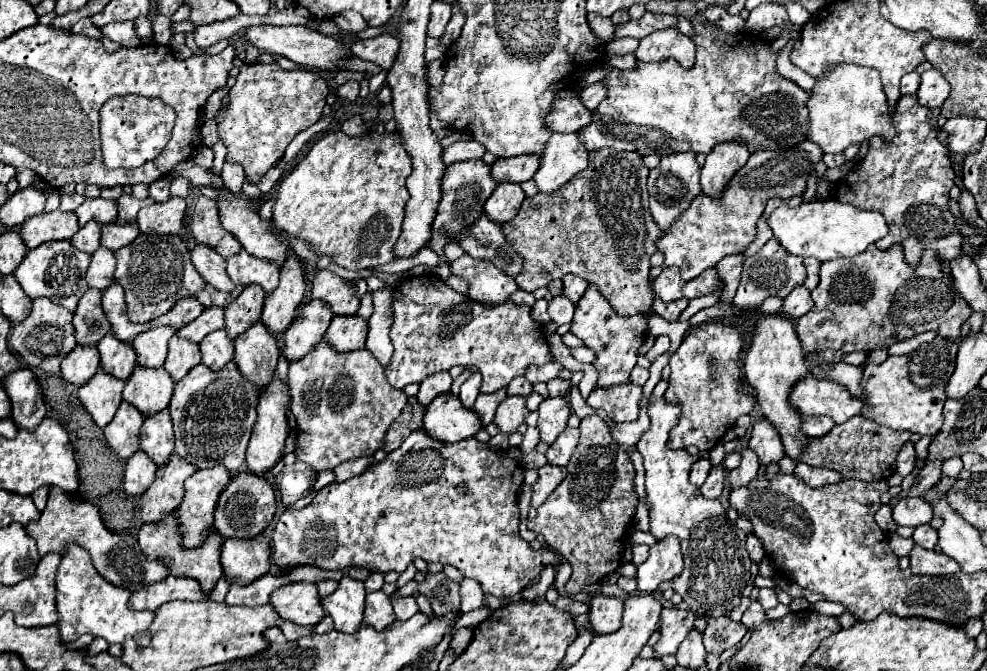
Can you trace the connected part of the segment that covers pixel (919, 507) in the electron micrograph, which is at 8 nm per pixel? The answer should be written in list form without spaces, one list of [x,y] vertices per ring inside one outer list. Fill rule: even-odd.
[[[903,498],[893,508],[893,518],[899,526],[919,526],[929,524],[933,518],[933,510],[921,498]]]

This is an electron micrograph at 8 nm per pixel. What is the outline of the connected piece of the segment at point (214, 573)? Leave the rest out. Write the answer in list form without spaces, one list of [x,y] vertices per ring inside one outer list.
[[[169,512],[163,516],[163,520],[159,522],[151,522],[151,524],[143,524],[139,530],[139,546],[141,550],[149,556],[149,558],[163,558],[169,566],[169,574],[173,576],[189,576],[201,582],[201,586],[205,588],[205,592],[211,592],[217,584],[217,580],[223,576],[223,568],[221,568],[221,544],[223,538],[219,532],[211,530],[203,544],[197,548],[185,548],[183,546],[183,536],[179,532],[179,522],[177,522],[177,514]]]

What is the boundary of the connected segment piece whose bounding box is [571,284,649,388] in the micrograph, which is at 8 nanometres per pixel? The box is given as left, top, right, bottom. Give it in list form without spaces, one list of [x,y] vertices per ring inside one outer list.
[[[589,284],[583,298],[575,306],[575,316],[571,320],[571,332],[585,342],[587,348],[595,350],[597,358],[593,362],[599,380],[597,386],[611,386],[611,384],[627,384],[629,372],[637,364],[637,352],[647,336],[647,316],[633,314],[633,316],[619,316],[611,304],[605,300],[605,296],[595,288],[595,284]]]

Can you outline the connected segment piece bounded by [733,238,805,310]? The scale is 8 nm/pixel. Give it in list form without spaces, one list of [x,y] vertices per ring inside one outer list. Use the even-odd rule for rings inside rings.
[[[771,238],[759,254],[755,254],[753,258],[747,258],[743,264],[743,272],[741,272],[741,284],[737,288],[737,294],[733,298],[733,306],[735,308],[757,308],[765,298],[769,296],[777,296],[777,298],[785,298],[795,286],[805,282],[805,266],[803,266],[803,258],[801,256],[793,256],[789,254],[779,240]]]

